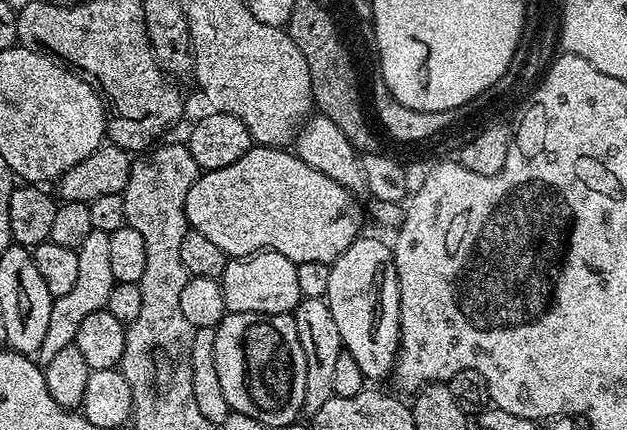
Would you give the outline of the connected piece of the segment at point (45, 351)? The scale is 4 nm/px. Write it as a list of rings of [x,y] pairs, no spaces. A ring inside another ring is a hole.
[[[93,231],[86,241],[78,248],[76,256],[78,257],[78,277],[70,293],[66,297],[58,297],[52,300],[50,309],[50,322],[46,324],[46,333],[42,336],[42,345],[38,352],[38,359],[41,364],[51,361],[61,349],[73,346],[76,342],[76,334],[82,326],[82,321],[90,317],[90,313],[102,311],[107,308],[110,301],[110,289],[117,281],[114,273],[110,270],[110,237],[101,231]]]

